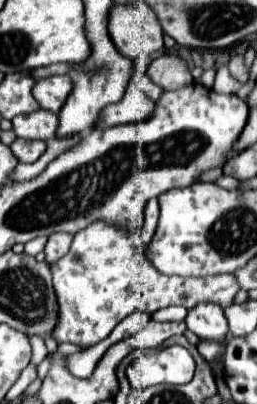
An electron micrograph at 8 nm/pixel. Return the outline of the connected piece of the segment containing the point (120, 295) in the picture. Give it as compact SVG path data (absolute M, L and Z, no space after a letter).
M103 222L75 234L71 250L57 266L51 266L53 288L59 302L59 318L51 336L61 342L71 342L83 350L95 346L111 334L111 330L135 310L153 314L165 306L197 306L201 302L231 306L235 294L241 290L233 274L209 278L179 278L165 276L153 268L145 256L147 242L141 236L129 236Z

